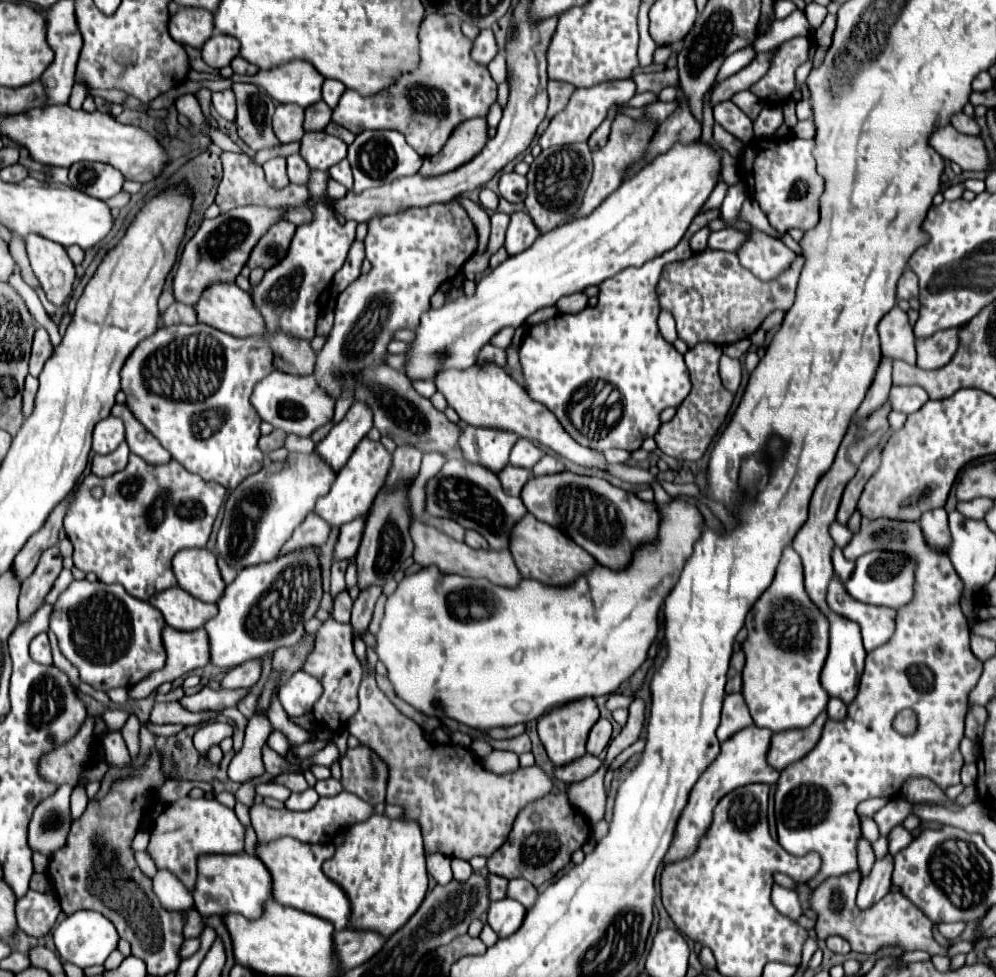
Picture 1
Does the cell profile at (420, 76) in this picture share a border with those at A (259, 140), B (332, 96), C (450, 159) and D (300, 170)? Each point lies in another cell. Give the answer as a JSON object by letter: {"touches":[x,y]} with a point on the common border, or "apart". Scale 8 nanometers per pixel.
{"A":"apart","B":{"touches":[339,99]},"C":{"touches":[451,134]},"D":"apart"}

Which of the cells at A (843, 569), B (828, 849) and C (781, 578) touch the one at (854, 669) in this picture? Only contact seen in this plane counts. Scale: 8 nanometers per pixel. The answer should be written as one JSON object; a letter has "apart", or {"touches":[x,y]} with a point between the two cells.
{"A":"apart","B":{"touches":[858,680]},"C":{"touches":[825,659]}}

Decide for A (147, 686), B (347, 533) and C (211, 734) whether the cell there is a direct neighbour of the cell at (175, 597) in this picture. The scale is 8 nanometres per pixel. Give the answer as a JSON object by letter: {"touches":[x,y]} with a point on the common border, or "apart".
{"A":{"touches":[182,630]},"B":"apart","C":"apart"}

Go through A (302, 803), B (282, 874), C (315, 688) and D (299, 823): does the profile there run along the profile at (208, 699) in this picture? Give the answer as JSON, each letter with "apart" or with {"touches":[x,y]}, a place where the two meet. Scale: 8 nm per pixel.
{"A":"apart","B":"apart","C":"apart","D":"apart"}

